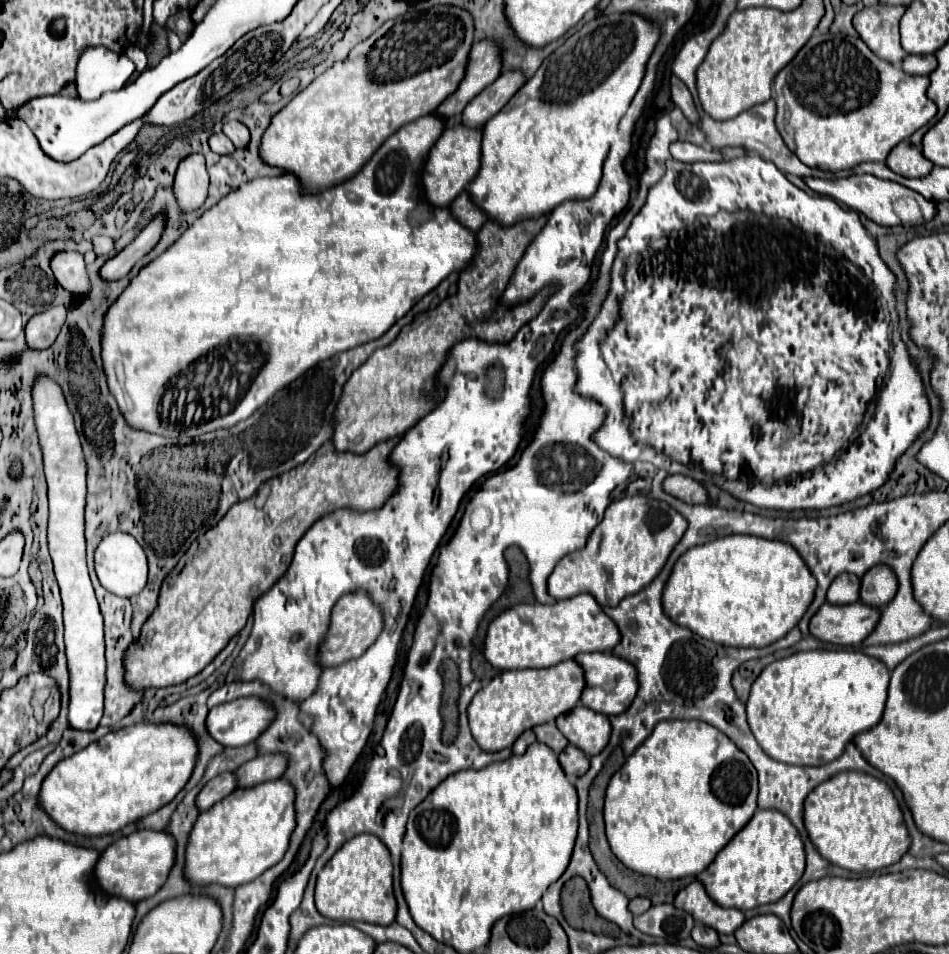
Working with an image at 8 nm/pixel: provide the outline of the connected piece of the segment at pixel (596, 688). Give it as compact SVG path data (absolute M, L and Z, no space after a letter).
M613 652L585 654L585 656L579 656L577 662L585 668L585 680L587 680L587 688L583 692L581 704L605 716L623 714L633 704L639 688L639 678L637 678L637 668L631 662L615 656Z

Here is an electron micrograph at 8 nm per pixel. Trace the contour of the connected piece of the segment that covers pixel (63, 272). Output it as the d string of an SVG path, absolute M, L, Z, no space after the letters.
M61 252L51 260L53 274L57 282L71 294L77 296L89 296L91 282L87 276L87 268L83 262L83 256L77 252Z

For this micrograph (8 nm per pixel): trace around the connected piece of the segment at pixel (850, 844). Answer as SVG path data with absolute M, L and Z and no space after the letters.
M841 772L819 784L805 800L805 826L819 854L851 872L891 866L907 854L911 836L893 790L863 772Z

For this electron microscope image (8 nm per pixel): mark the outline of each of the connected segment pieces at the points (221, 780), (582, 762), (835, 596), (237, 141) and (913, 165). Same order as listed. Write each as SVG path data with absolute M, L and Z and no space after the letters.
M223 772L217 778L213 778L211 782L207 782L207 786L197 796L197 806L201 810L209 810L213 804L223 800L231 792L235 792L235 788L237 788L237 774L235 772Z
M569 744L569 748L565 748L565 752L559 754L559 762L571 782L575 782L589 770L589 756L585 756L585 752L581 752L573 744Z
M841 574L833 580L833 584L827 592L827 602L831 602L831 604L859 602L859 588L861 588L861 580L857 576Z
M227 122L225 126L223 126L223 132L225 132L225 136L237 146L237 148L247 148L247 144L249 144L249 130L241 124L241 122Z
M909 140L897 144L893 152L889 154L887 166L893 168L893 172L905 176L905 178L923 178L929 176L933 170L933 162L929 162L919 148L915 148Z

